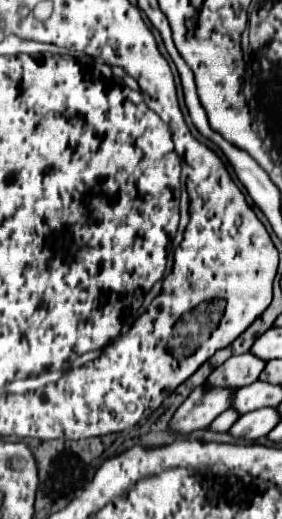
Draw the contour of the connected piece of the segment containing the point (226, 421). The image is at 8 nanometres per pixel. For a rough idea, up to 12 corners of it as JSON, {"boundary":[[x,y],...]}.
{"boundary":[[226,409],[210,423],[210,431],[224,433],[238,419],[236,411]]}

